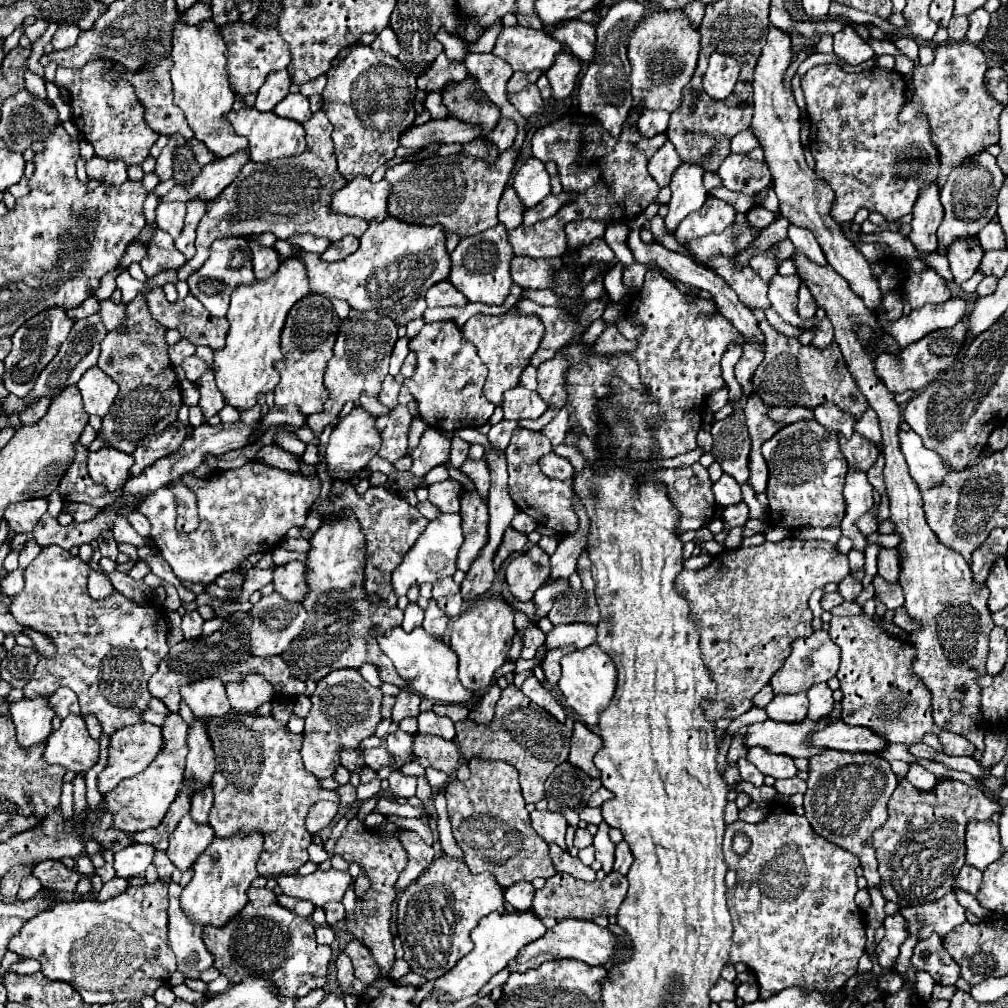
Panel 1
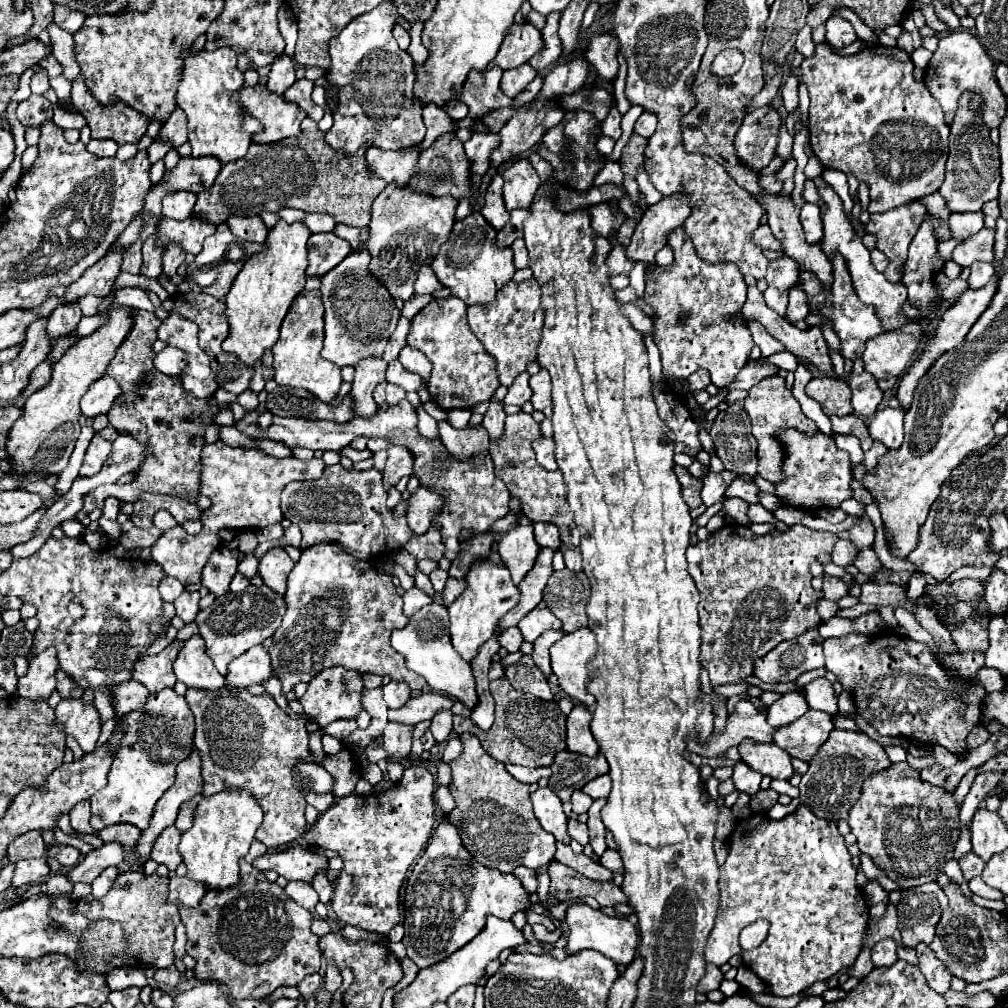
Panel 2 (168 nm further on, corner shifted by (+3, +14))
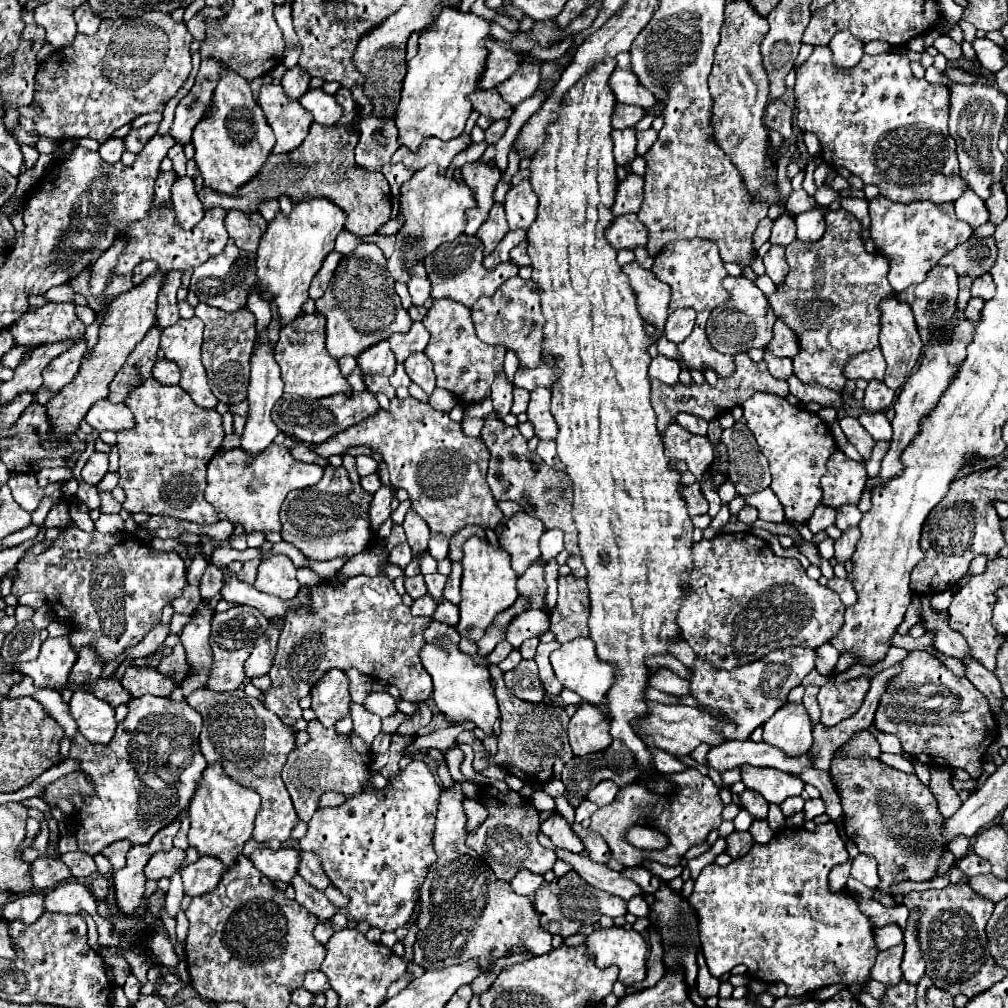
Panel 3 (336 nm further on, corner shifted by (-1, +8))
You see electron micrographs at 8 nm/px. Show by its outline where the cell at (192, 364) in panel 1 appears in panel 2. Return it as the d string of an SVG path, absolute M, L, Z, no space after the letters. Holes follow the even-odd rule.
M164 347L154 357L154 367L164 375L180 375L186 367L186 353L174 347Z

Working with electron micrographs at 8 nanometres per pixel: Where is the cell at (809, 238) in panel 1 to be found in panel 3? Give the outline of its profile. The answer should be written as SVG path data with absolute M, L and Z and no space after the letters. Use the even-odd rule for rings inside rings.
M810 209L796 215L796 229L800 241L818 241L824 235L824 217L820 209Z

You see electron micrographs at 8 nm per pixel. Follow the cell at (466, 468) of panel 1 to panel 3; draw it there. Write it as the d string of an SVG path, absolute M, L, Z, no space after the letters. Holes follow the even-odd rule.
M466 419L466 421L462 423L464 435L468 435L468 437L480 437L480 433L482 433L482 423L484 423L484 419Z

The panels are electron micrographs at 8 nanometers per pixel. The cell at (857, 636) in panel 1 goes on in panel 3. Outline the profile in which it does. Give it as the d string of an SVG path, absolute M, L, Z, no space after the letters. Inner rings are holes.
M912 651L902 661L902 675L888 683L874 713L874 725L898 735L902 749L914 759L930 767L962 767L970 777L982 775L982 757L996 741L998 729L988 699L966 677L956 677L924 651Z

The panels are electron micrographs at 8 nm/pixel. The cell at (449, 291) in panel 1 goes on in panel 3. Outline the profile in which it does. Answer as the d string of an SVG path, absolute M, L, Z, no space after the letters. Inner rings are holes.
M418 263L412 269L412 279L408 283L408 291L414 305L424 305L424 301L430 297L430 281L426 279L426 269L422 263Z

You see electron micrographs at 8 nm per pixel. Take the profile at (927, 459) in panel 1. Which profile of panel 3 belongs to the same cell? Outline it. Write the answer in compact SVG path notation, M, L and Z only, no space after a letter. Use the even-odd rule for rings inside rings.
M862 413L858 421L874 437L874 441L890 441L894 435L892 423L884 413Z

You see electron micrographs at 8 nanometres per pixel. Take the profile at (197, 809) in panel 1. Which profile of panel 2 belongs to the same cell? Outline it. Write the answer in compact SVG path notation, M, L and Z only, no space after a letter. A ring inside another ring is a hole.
M198 795L198 797L194 797L194 799L186 801L186 803L182 803L180 813L178 813L178 819L176 819L176 829L180 833L184 833L186 829L190 829L192 819L194 819L194 809L196 809L196 805L198 805L200 799L202 799L202 795Z

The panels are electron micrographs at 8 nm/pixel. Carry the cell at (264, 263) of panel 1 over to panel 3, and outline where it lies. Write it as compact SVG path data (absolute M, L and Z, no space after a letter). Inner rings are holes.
M228 211L226 215L226 229L228 235L236 241L238 247L244 251L256 251L260 237L264 235L268 223L260 213L242 213L242 211Z

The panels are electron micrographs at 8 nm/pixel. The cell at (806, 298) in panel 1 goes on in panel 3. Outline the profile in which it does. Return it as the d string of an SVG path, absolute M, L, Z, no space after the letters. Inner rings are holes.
M782 319L774 323L774 339L768 343L768 349L776 357L794 357L798 353L798 335L786 327Z

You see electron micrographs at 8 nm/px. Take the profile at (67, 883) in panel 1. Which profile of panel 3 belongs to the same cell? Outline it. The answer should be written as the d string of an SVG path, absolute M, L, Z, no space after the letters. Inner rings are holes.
M74 851L74 853L64 853L60 855L62 863L68 865L68 869L72 871L74 877L90 877L96 871L96 863L92 859L92 855L82 853L82 851Z

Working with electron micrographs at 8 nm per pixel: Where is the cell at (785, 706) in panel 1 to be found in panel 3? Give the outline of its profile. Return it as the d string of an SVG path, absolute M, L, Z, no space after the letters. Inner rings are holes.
M786 703L782 705L766 723L764 723L764 741L780 747L786 755L802 755L812 747L812 721L810 715L806 715L804 705Z

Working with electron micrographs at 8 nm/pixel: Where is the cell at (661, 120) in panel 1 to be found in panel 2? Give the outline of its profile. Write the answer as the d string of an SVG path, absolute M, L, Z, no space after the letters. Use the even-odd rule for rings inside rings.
M644 111L644 113L638 117L636 125L634 125L634 133L638 133L638 135L644 137L644 139L650 139L650 137L654 135L654 131L656 131L656 119L654 119L654 113Z

